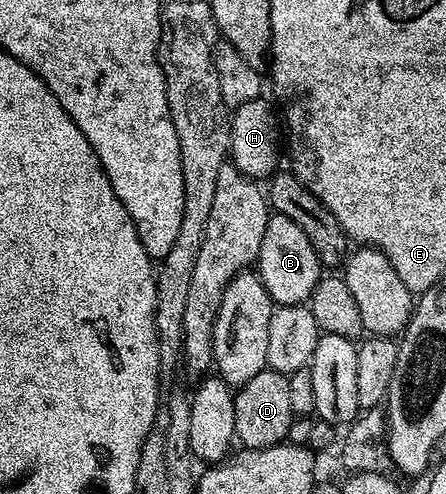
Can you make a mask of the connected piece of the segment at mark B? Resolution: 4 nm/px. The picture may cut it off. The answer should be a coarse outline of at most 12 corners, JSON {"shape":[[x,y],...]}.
{"shape":[[269,214],[258,274],[273,304],[304,305],[320,258],[290,217]]}

